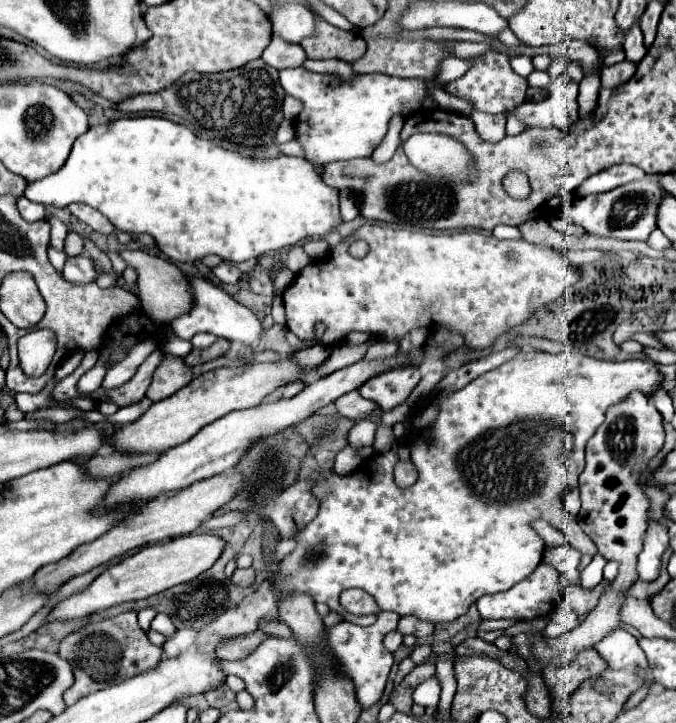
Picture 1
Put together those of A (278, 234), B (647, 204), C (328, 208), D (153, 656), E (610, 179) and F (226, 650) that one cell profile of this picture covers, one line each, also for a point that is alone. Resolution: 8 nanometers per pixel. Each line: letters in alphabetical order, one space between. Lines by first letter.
A C
B
D
E
F

